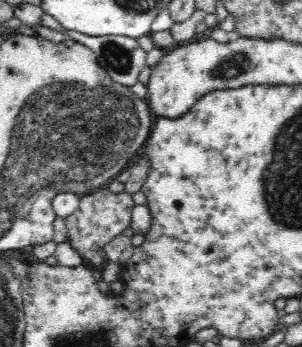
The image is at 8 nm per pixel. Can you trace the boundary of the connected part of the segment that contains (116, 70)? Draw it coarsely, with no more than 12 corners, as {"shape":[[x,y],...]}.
{"shape":[[65,29],[87,46],[118,84],[135,85],[147,57],[137,38],[91,37]]}

